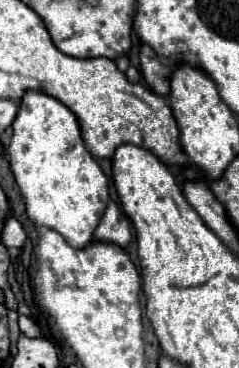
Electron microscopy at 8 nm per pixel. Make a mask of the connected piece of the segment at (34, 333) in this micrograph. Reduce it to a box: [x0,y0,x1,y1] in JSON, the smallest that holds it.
[18,316,42,338]

